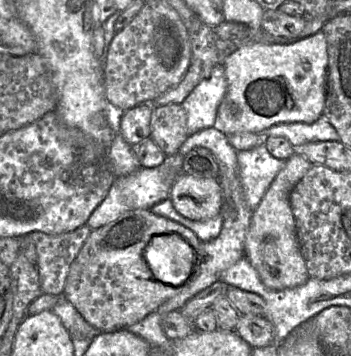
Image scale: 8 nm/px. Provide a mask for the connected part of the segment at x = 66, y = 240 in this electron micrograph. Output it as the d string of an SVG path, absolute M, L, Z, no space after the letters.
M86 224L63 234L33 232L19 238L20 241L29 238L35 244L42 293L56 296L63 294L70 266L91 231Z

